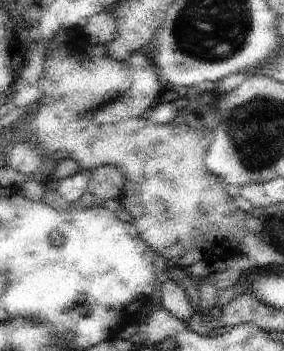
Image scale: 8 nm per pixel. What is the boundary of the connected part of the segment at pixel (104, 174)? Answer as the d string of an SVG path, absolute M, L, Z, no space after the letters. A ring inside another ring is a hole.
M100 165L89 180L88 191L104 202L110 199L118 200L124 181L123 172L117 166Z

